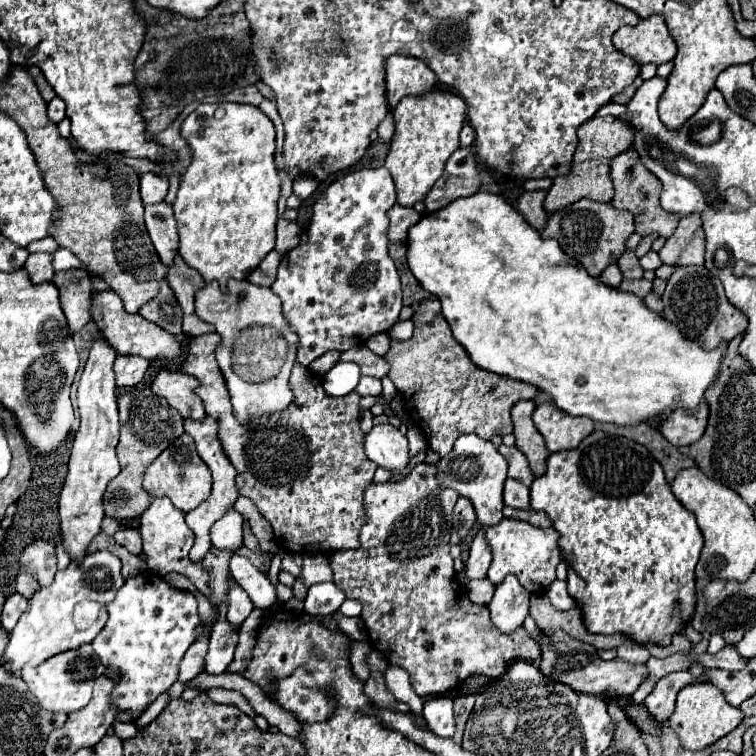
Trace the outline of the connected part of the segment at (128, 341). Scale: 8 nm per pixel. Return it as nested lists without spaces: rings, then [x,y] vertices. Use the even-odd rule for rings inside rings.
[[[112,291],[94,293],[90,313],[92,313],[92,319],[96,321],[98,329],[104,333],[106,341],[120,355],[138,355],[138,357],[154,361],[154,359],[172,359],[172,357],[178,357],[182,353],[182,347],[180,347],[180,343],[178,343],[178,339],[174,335],[170,335],[168,331],[160,329],[156,323],[146,321],[140,315],[126,313],[120,297],[116,293],[112,293]]]

